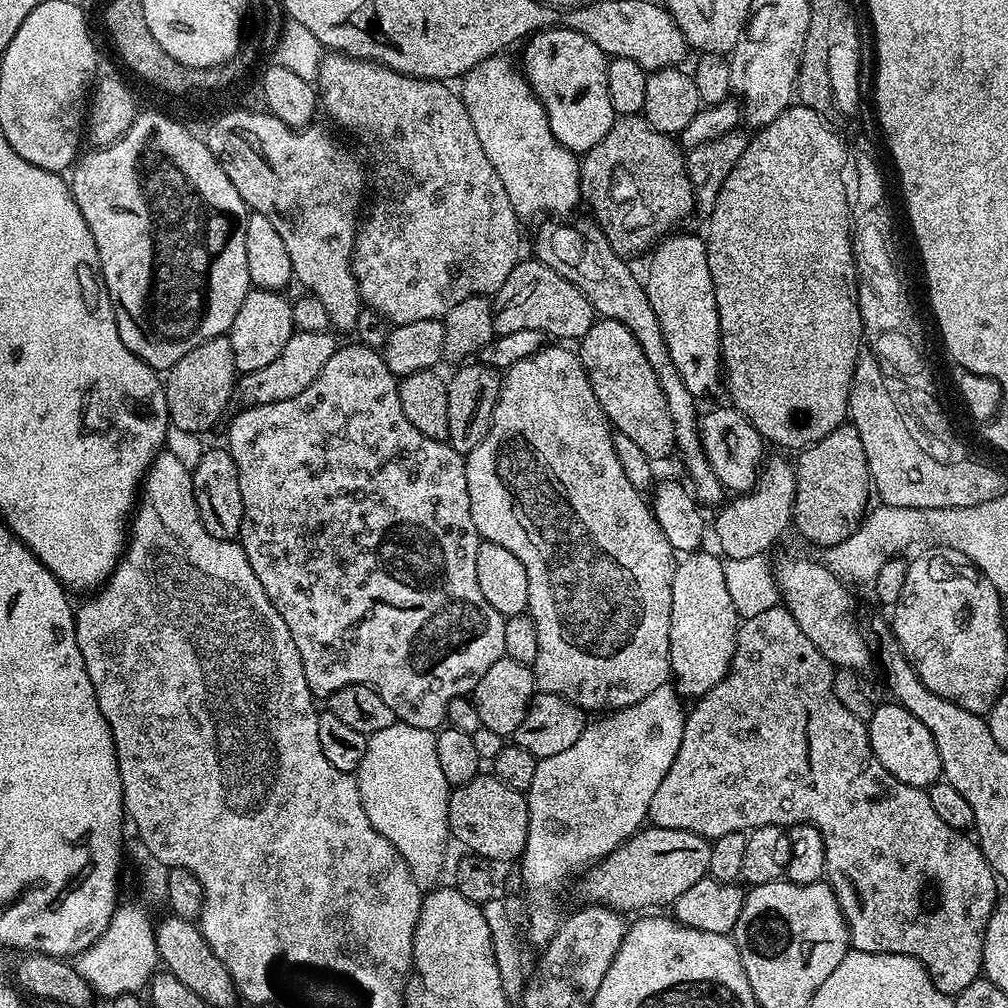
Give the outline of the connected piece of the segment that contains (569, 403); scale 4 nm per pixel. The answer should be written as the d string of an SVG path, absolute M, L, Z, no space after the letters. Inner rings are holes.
M545 346L530 358L519 360L513 368L503 373L500 397L494 406L490 430L486 438L482 438L482 442L478 442L478 446L474 446L474 450L467 453L464 461L466 490L470 494L470 518L474 518L474 526L481 540L506 546L506 550L510 550L510 554L514 554L514 558L518 558L518 562L526 566L527 615L532 617L534 626L538 626L538 658L534 665L537 689L558 694L589 713L600 714L605 710L634 706L642 702L646 694L654 694L658 686L669 683L670 602L678 556L672 551L670 542L666 542L666 534L662 534L662 526L658 526L645 493L634 490L634 486L630 486L625 472L622 471L622 462L618 462L618 454L612 441L614 429L609 424L602 406L598 406L598 398L594 398L594 386L590 386L590 378L579 355L573 349L572 352L568 349L571 347L560 347L564 348Z

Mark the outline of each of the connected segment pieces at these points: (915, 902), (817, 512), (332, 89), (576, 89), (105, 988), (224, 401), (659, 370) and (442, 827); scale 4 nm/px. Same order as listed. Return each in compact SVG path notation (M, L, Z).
M777 606L770 610L762 610L762 614L754 614L754 618L743 621L739 625L736 634L736 649L734 650L734 658L732 665L728 667L726 678L722 678L722 682L718 682L718 686L714 686L714 690L710 690L706 695L699 697L695 701L696 704L685 715L684 729L682 730L682 746L678 746L678 754L674 758L674 766L670 766L670 770L666 774L666 778L662 778L662 786L658 786L658 790L654 794L654 798L650 802L650 810L648 811L648 820L655 827L669 828L670 830L686 830L693 832L705 838L715 838L722 834L734 834L735 832L749 833L754 828L762 826L770 826L778 824L781 826L791 826L793 824L812 824L822 834L822 842L826 846L826 880L832 885L834 894L840 903L840 909L844 915L844 921L848 923L848 938L851 947L858 952L889 952L890 954L902 954L909 956L918 961L928 972L928 977L934 982L934 986L938 986L938 990L942 994L955 998L962 990L966 990L966 986L970 986L975 980L981 979L982 969L984 966L984 935L986 934L986 926L990 922L992 912L998 903L998 895L996 896L996 884L998 885L998 877L992 871L992 867L988 865L988 859L982 854L979 843L971 835L954 830L954 826L946 826L946 822L942 822L942 818L938 818L934 806L930 806L930 798L927 791L923 788L915 788L906 782L898 782L898 778L894 778L894 774L890 774L890 770L886 770L886 766L882 766L882 762L878 762L878 758L874 754L874 750L870 746L870 738L868 737L868 725L850 710L846 710L846 706L842 706L842 702L838 702L838 698L832 689L832 674L834 668L829 664L828 659L818 650L818 646L814 646L814 642L810 642L810 638L806 638L806 634L802 634L802 630L798 626L798 622L794 622L794 618L788 613L787 608Z
M845 422L830 430L826 438L809 444L797 456L800 457L794 460L796 493L791 521L795 530L797 528L802 539L817 544L820 550L850 538L870 508L868 463L858 430L851 422Z
M332 52L320 61L320 70L315 76L318 85L318 100L328 111L328 116L336 120L340 128L345 128L362 147L368 151L368 160L376 164L376 205L372 213L359 225L356 233L356 249L352 252L352 273L358 282L361 301L371 311L377 312L393 325L438 320L449 312L458 302L466 302L466 298L475 296L491 297L510 278L510 270L514 270L520 253L521 217L517 216L514 206L510 206L510 194L506 194L506 186L502 186L502 178L498 178L498 170L490 166L490 158L482 150L482 142L478 142L478 134L474 131L474 122L470 122L470 114L464 101L455 91L451 92L447 83L438 80L423 80L417 76L407 76L395 72L375 60L360 60L356 56L345 56L342 52Z
M559 26L533 32L524 46L522 71L546 110L554 138L571 152L589 152L618 119L606 86L609 57L586 34Z
M130 904L119 905L110 923L95 943L77 957L77 972L100 997L111 1000L124 993L139 993L147 987L159 965L156 933L153 920L145 912Z
M227 335L210 338L206 342L202 342L202 346L194 346L194 350L190 350L190 354L182 354L182 358L178 358L176 365L167 369L164 380L164 393L171 427L178 430L190 430L197 434L205 434L204 432L210 431L219 422L220 415L227 408L231 398L233 400L237 379L234 350L230 350Z
M580 220L577 224L548 222L552 224L542 225L536 232L535 259L550 266L550 270L562 274L562 278L566 278L574 286L578 286L580 293L591 302L597 317L622 322L622 326L626 326L626 330L630 330L630 334L638 338L646 360L653 367L654 374L658 374L662 394L666 394L666 406L670 406L670 422L674 422L676 452L688 471L687 483L692 495L701 506L723 505L726 489L718 474L710 470L710 462L706 462L706 454L702 450L701 413L696 412L697 397L692 396L690 390L686 390L686 382L682 382L682 374L678 374L674 358L670 358L670 350L662 338L662 326L658 326L658 314L654 314L654 306L650 306L648 289L642 283L641 277L639 280L632 273L632 268L628 265L631 263L613 250L600 225L588 220Z
M399 722L378 730L368 737L366 758L362 758L355 777L370 826L402 854L421 889L431 889L439 881L436 879L444 868L444 851L450 845L450 785L438 762L436 732Z

